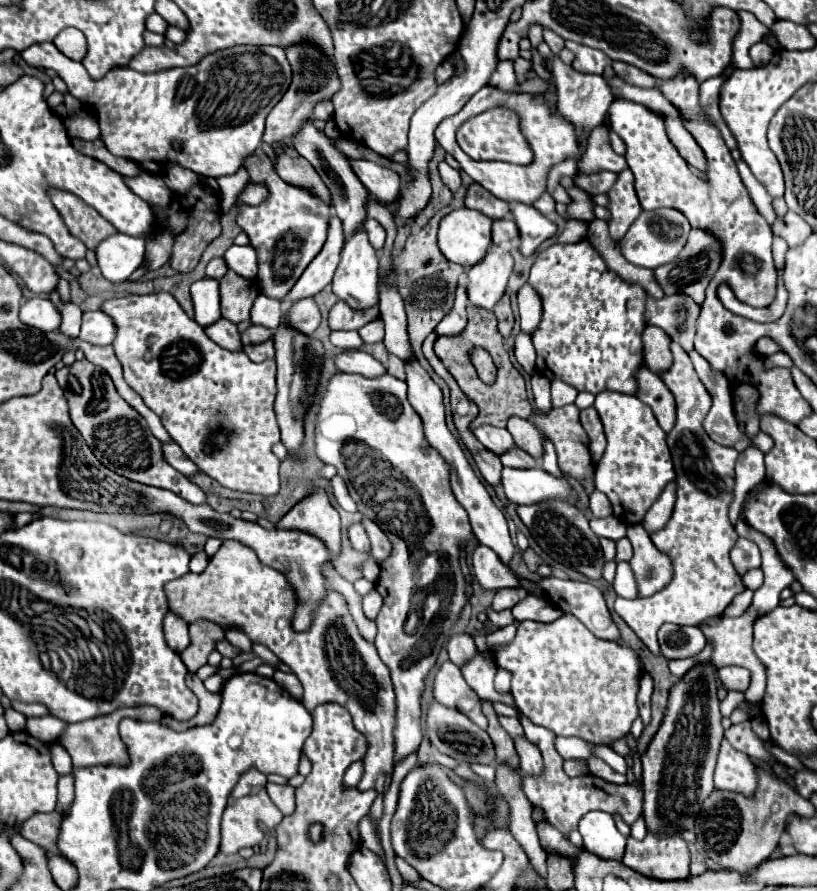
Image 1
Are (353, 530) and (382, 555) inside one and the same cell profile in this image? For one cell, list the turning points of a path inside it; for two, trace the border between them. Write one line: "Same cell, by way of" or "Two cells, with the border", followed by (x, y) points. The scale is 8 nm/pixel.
Two cells, with the border (362, 521), (371, 543), (369, 554)

